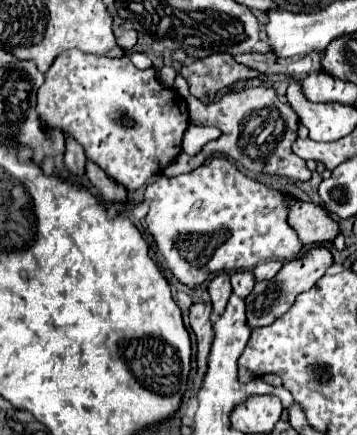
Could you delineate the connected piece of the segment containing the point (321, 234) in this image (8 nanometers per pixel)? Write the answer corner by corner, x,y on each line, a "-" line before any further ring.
284,198
288,206
288,224
298,234
304,246
332,242
338,236
338,224
328,216
328,212
312,202
302,202
298,198

